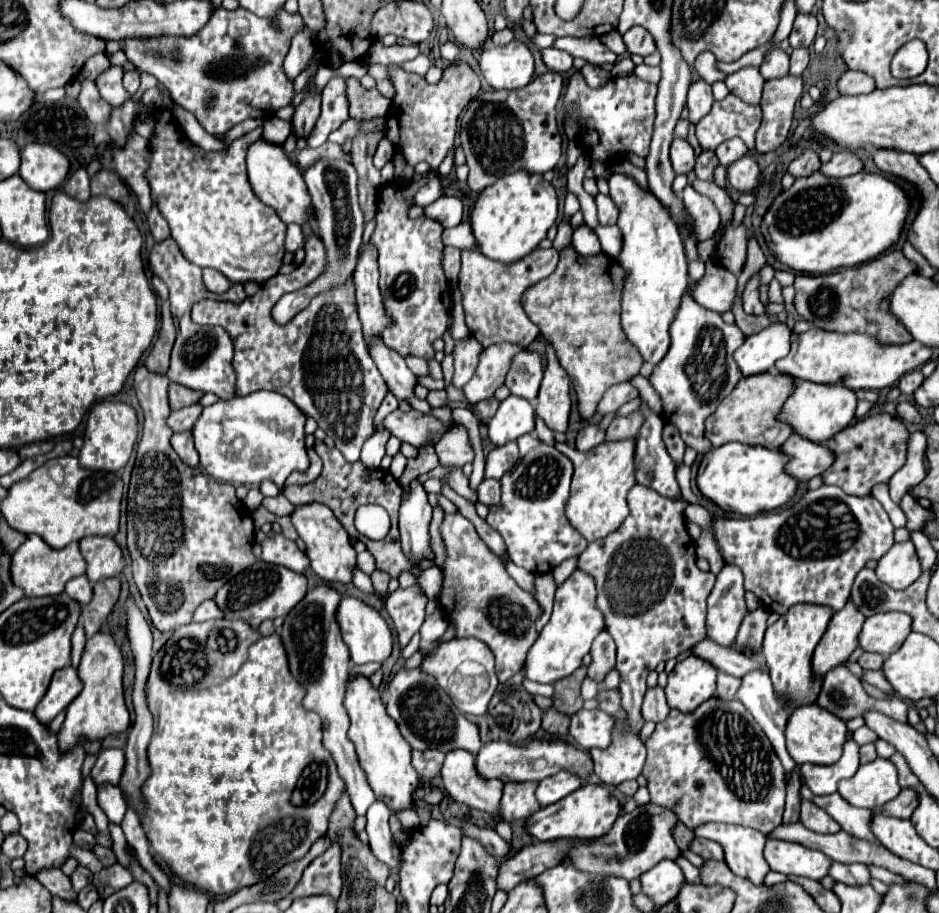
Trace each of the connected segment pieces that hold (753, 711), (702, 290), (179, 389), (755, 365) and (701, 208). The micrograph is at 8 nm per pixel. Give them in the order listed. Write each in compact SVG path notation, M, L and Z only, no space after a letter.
M752 671L744 675L742 687L738 691L738 701L742 701L742 705L750 711L750 715L762 727L762 731L774 745L774 751L778 753L784 769L786 771L794 769L794 759L788 755L786 739L784 739L788 713L786 709L782 709L780 701L776 699L768 673Z
M706 261L704 279L694 285L694 299L710 311L732 311L736 301L736 275L716 261Z
M170 383L170 407L172 409L180 409L180 407L186 407L186 405L192 405L192 403L200 401L202 395L204 393L198 393L194 389L186 389L184 385Z
M772 323L768 329L748 337L740 349L734 351L734 361L742 377L760 375L774 367L774 363L790 351L790 327L786 323Z
M684 187L682 201L688 209L688 213L694 217L694 231L700 241L712 237L720 227L720 213L714 205L714 201L706 195L696 193L692 187Z

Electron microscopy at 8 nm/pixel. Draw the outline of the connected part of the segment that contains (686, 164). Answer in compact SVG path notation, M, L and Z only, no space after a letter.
M674 139L670 147L670 159L676 173L690 173L694 169L696 155L686 139Z

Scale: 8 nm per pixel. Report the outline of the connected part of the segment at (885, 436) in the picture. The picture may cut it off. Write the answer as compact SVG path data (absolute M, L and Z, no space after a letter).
M870 413L860 421L854 421L850 429L834 435L826 447L834 453L834 463L822 473L824 485L842 487L848 495L866 497L872 493L872 487L878 483L886 483L892 475L906 463L908 451L908 429L906 425L890 413Z

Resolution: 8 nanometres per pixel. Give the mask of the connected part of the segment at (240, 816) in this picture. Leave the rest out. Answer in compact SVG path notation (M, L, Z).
M214 619L214 621L204 621L204 623L188 623L180 629L174 631L174 635L164 643L164 647L154 655L154 661L152 661L152 669L150 669L150 677L148 677L148 709L150 713L154 715L154 735L152 735L152 741L148 745L148 759L150 759L150 767L152 767L152 775L150 779L146 781L144 789L142 789L142 795L144 795L144 801L146 801L146 821L142 821L142 829L146 833L146 837L150 837L150 849L154 851L156 857L160 857L162 863L166 863L170 867L170 871L174 875L178 875L186 885L192 885L192 887L202 887L202 891L212 891L216 895L228 895L228 893L234 893L246 885L254 885L258 881L264 881L266 877L270 877L270 873L274 873L278 867L290 863L290 861L296 861L300 857L304 857L304 853L312 847L312 843L316 839L320 839L322 835L326 835L328 831L328 817L330 813L334 811L334 805L336 801L342 797L342 793L346 791L346 783L342 781L342 777L338 775L338 769L336 769L336 763L334 759L330 757L330 751L324 749L322 745L322 723L320 723L320 717L318 713L314 711L308 711L304 709L302 705L302 699L306 695L306 689L292 677L290 673L290 667L288 667L288 657L286 657L286 649L282 645L282 639L278 633L274 635L260 635L256 629L252 629L246 621L228 621L228 619Z

